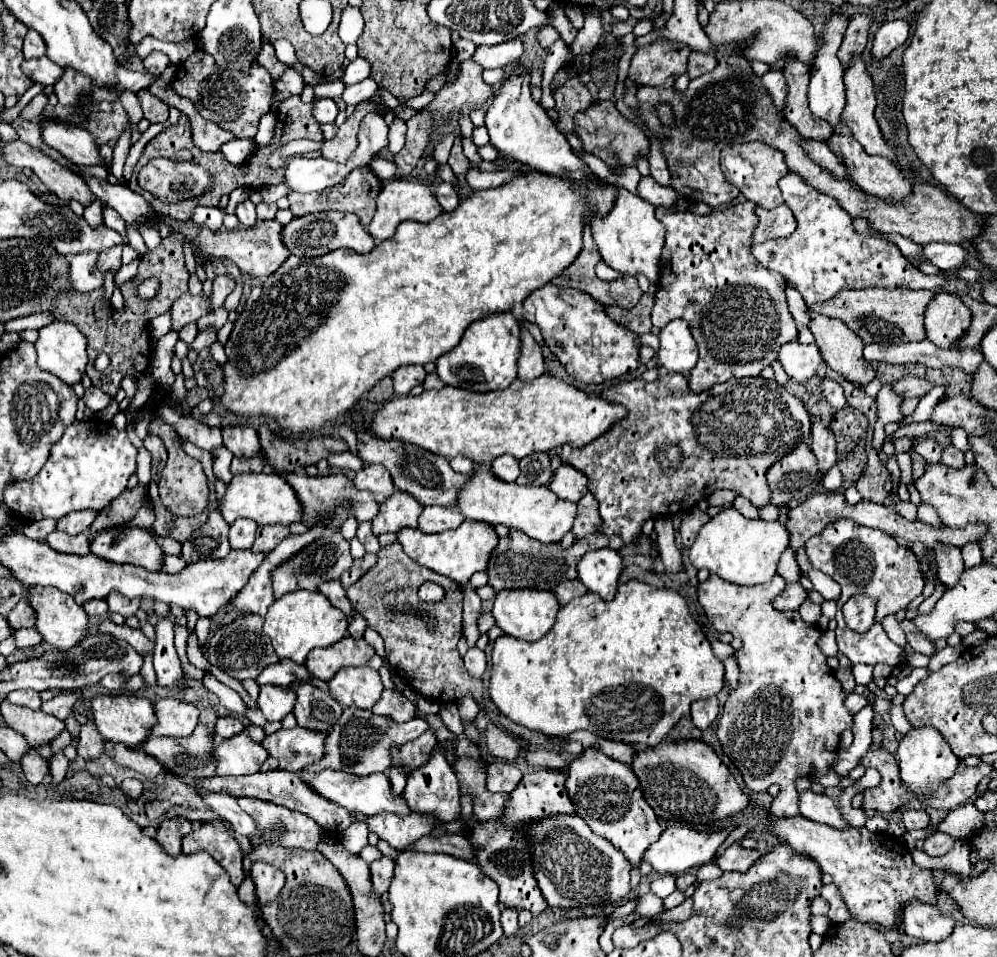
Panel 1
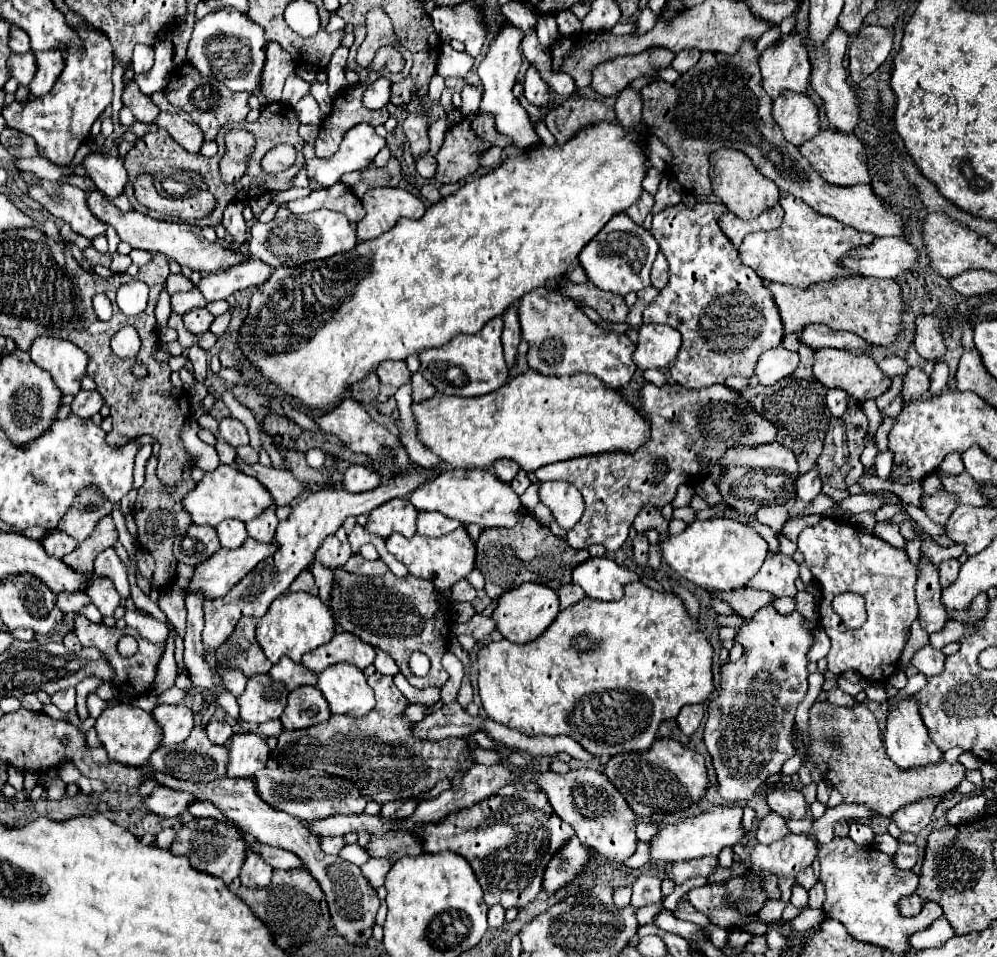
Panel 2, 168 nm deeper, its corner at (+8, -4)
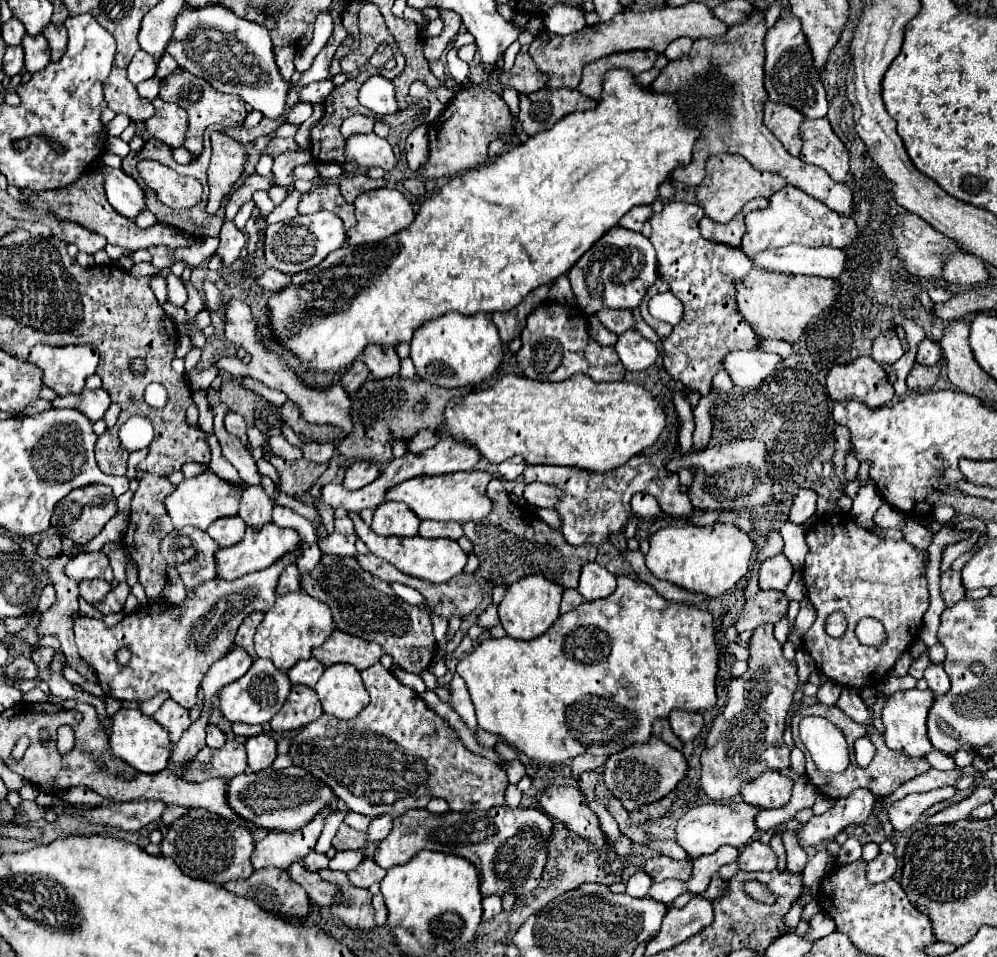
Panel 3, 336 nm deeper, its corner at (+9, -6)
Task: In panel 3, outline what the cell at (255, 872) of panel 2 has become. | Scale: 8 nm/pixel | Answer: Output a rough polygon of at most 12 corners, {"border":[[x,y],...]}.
{"border":[[325,817],[301,831],[269,833],[255,843],[255,869],[287,869],[295,851],[303,857],[313,851]]}

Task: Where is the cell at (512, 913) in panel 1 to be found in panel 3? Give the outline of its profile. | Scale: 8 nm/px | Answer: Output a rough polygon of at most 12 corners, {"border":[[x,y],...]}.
{"border":[[501,897],[483,899],[483,917],[493,919],[501,911]]}

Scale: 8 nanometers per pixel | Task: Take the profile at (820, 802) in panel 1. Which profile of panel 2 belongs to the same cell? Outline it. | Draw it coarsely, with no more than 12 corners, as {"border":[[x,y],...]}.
{"border":[[772,787],[766,803],[782,817],[802,819],[808,811],[802,793]]}

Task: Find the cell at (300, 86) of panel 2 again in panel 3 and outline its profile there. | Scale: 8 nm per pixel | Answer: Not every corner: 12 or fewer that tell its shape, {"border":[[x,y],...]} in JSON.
{"border":[[331,79],[299,87],[299,101],[323,103],[333,91]]}

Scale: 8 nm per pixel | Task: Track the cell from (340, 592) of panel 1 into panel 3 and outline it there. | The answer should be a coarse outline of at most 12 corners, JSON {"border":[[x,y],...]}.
{"border":[[297,565],[285,567],[277,593],[301,591]]}

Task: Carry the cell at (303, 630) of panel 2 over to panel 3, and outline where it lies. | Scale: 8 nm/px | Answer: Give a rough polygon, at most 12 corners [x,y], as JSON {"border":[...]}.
{"border":[[305,591],[277,595],[255,631],[257,657],[287,671],[335,625]]}

